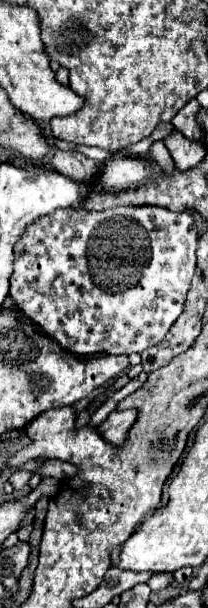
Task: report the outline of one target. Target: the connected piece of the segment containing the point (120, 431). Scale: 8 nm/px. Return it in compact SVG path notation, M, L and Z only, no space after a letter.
M129 408L129 410L113 410L105 422L101 422L97 426L97 432L101 434L101 438L109 444L115 444L115 446L123 446L125 440L127 440L127 432L129 428L135 424L137 420L137 408Z

